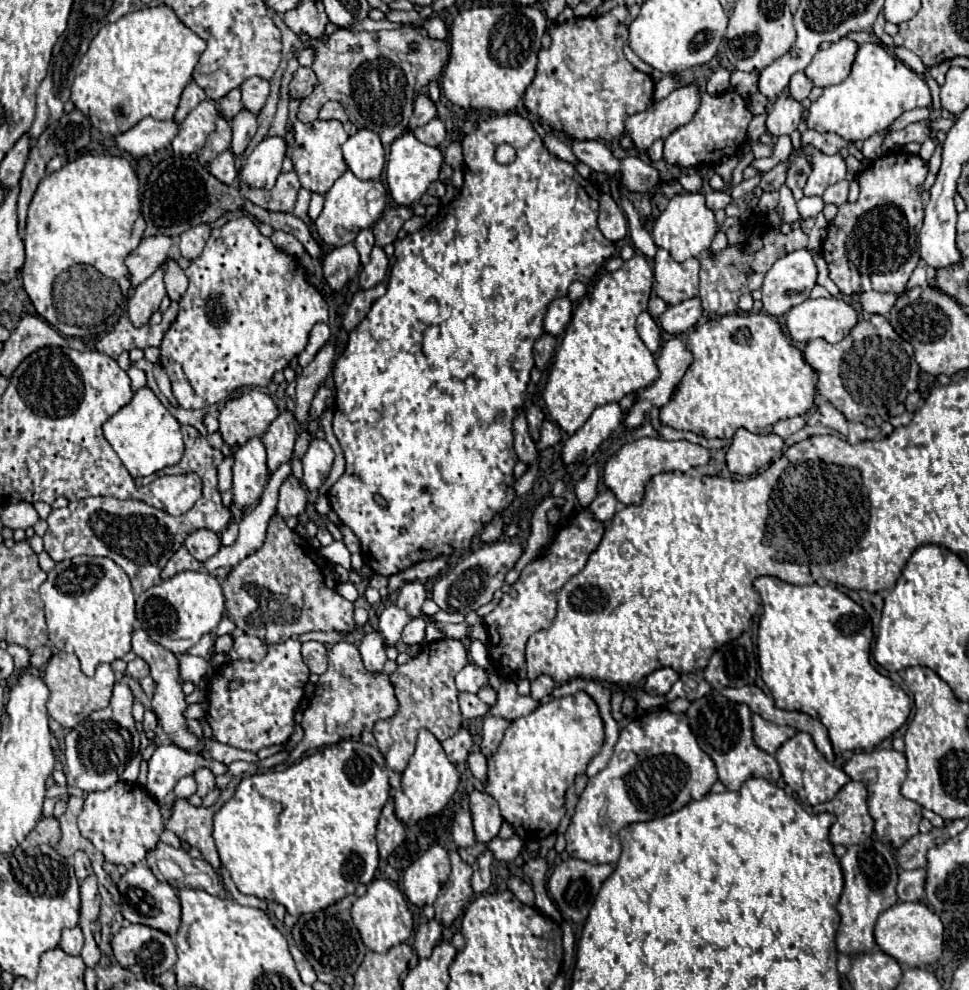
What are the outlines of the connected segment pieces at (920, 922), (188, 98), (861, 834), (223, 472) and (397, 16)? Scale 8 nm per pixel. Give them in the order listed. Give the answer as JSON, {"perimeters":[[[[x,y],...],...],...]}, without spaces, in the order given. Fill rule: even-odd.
{"perimeters":[[[[898,902],[878,916],[874,938],[880,950],[896,958],[900,964],[910,968],[924,968],[942,956],[944,926],[940,918],[922,902]]],[[[192,80],[192,82],[184,88],[184,92],[182,92],[182,100],[180,100],[180,106],[178,106],[176,114],[174,114],[174,122],[180,124],[180,122],[188,116],[188,112],[190,112],[192,108],[196,108],[202,100],[206,100],[206,94],[204,94],[204,90]]],[[[848,782],[844,788],[838,790],[838,794],[818,804],[812,812],[832,812],[836,814],[836,824],[830,828],[830,842],[852,846],[860,844],[874,832],[874,820],[868,814],[866,804],[868,792],[862,782]]],[[[226,456],[224,462],[218,466],[218,488],[220,488],[220,492],[232,490],[232,464],[234,464],[234,458]]],[[[414,9],[410,11],[393,10],[386,14],[386,18],[391,22],[401,22],[414,25],[422,24],[422,22],[425,21],[421,18],[420,14]]]]}

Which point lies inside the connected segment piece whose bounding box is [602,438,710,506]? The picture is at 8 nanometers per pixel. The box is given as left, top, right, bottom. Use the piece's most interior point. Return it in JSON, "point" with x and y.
{"point":[626,473]}

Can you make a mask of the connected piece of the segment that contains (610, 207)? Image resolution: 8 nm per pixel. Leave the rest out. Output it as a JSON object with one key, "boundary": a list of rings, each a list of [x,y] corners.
{"boundary":[[[604,192],[600,194],[598,202],[600,202],[600,214],[598,214],[600,232],[612,242],[622,240],[628,232],[622,208],[614,202],[614,198],[610,194],[604,194]]]}

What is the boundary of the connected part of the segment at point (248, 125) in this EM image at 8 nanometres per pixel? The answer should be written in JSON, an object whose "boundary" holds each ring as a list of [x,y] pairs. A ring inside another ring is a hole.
{"boundary":[[[242,110],[242,112],[236,114],[236,118],[230,122],[230,126],[232,126],[232,146],[230,146],[230,150],[236,158],[240,158],[244,154],[248,142],[252,140],[252,136],[256,134],[256,128],[258,128],[256,116],[250,114],[248,110]]]}

